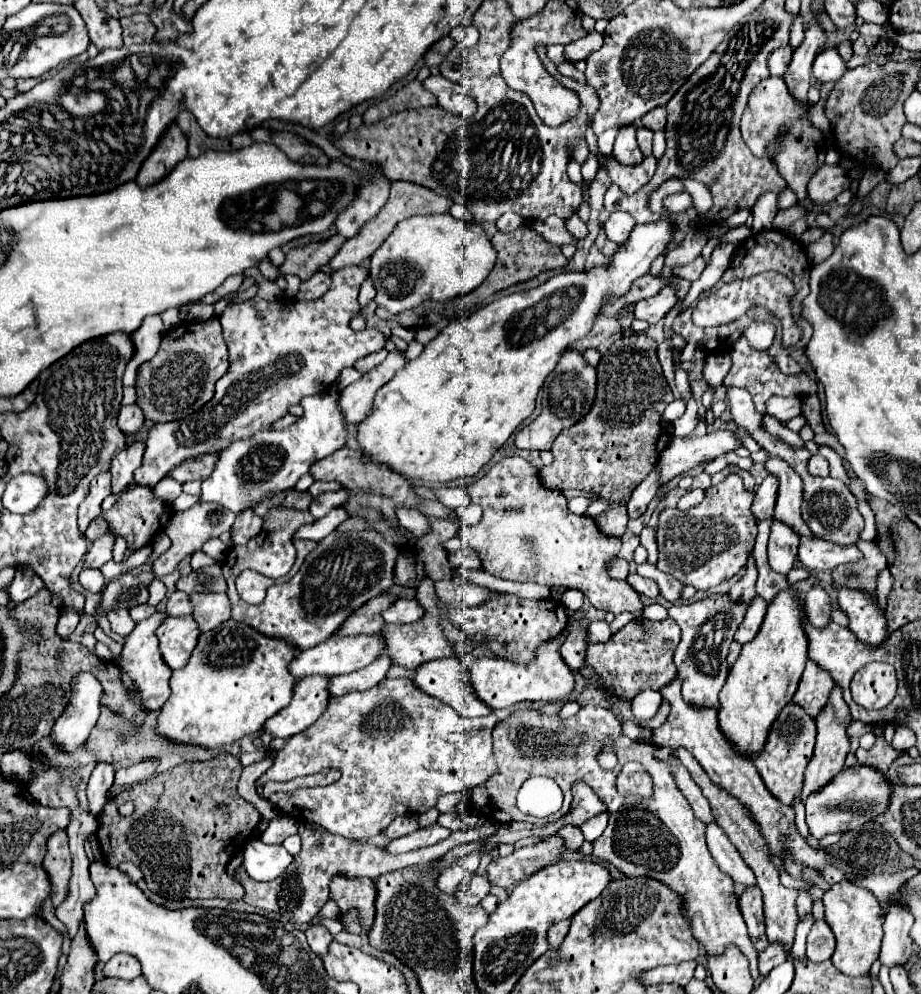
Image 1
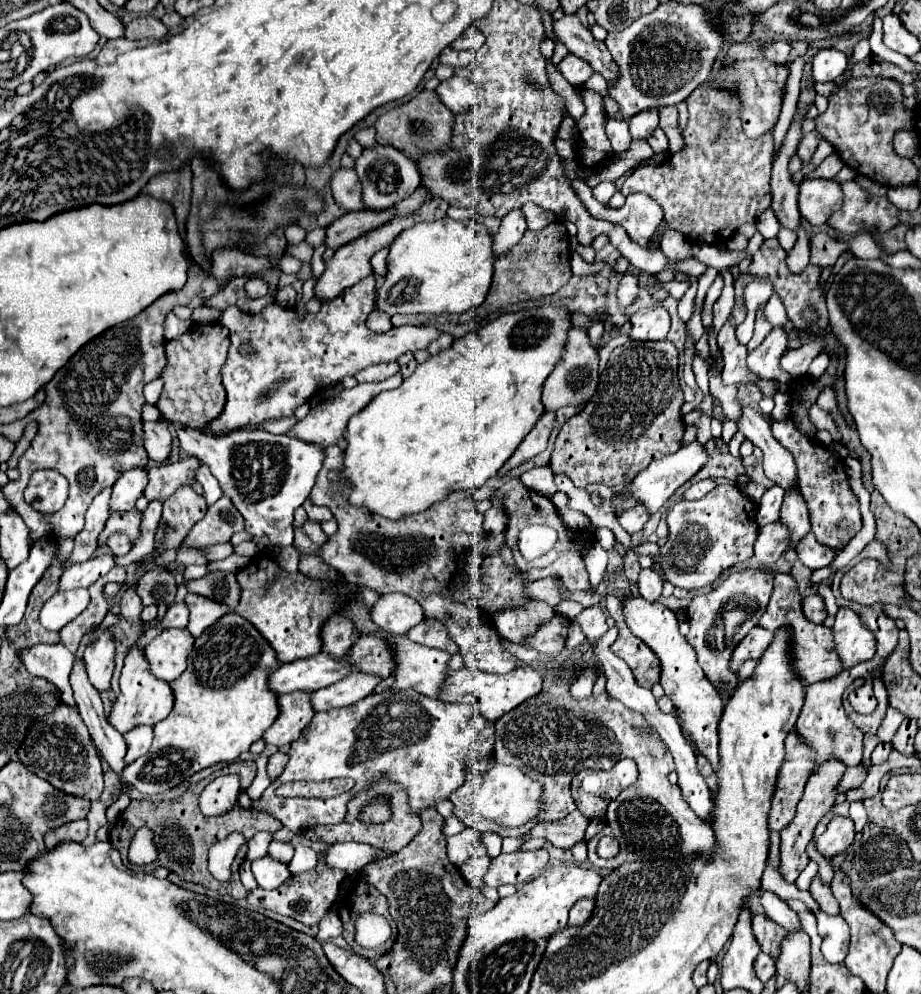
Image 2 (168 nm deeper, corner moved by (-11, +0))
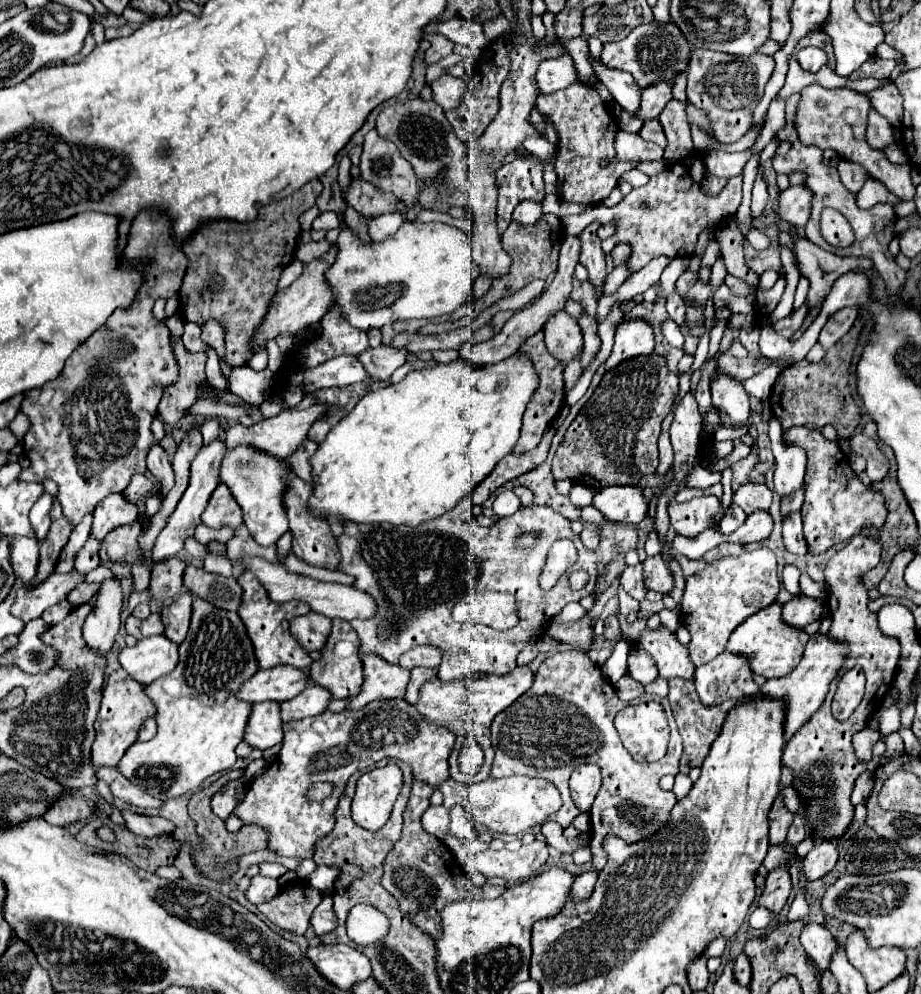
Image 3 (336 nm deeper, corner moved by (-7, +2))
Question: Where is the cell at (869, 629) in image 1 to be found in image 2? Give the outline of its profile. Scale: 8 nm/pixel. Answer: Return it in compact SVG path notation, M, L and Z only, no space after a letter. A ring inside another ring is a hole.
M840 609L836 613L832 633L836 653L840 655L840 663L844 663L844 669L850 669L862 661L872 659L876 651L876 639L872 631L860 625L860 617L854 611Z

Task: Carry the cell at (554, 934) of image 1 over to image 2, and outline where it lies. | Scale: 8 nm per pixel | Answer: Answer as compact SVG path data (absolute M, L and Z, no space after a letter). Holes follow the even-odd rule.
M580 899L574 903L574 907L570 909L570 919L568 919L568 925L584 925L590 917L594 909L594 899Z

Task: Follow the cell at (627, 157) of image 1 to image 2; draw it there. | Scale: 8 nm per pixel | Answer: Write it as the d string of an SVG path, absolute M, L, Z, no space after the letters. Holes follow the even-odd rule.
M640 111L640 115L628 119L632 139L648 139L648 135L658 127L658 111Z

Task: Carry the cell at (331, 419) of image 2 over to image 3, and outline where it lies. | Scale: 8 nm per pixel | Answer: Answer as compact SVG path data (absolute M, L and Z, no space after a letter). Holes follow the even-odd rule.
M312 405L304 411L300 409L292 409L292 411L282 411L276 417L270 417L262 423L254 423L254 425L242 425L236 423L234 427L230 427L226 431L226 445L240 445L240 443L248 443L248 445L256 445L258 449L270 451L272 455L280 455L280 457L290 457L306 439L308 439L308 431L310 427L320 421L320 417L324 417L326 413L330 413L330 405Z

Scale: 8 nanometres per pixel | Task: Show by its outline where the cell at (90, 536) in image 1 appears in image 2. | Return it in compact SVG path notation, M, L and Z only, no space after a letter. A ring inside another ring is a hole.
M114 533L114 535L108 539L108 547L112 549L114 555L126 555L126 553L132 549L132 541L130 541L128 535L124 535L124 533Z

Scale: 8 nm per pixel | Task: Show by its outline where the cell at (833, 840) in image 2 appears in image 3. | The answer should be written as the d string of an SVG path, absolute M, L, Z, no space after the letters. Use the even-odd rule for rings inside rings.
M824 839L810 849L810 853L802 861L802 867L808 879L814 881L830 873L836 861L838 861L838 839Z

